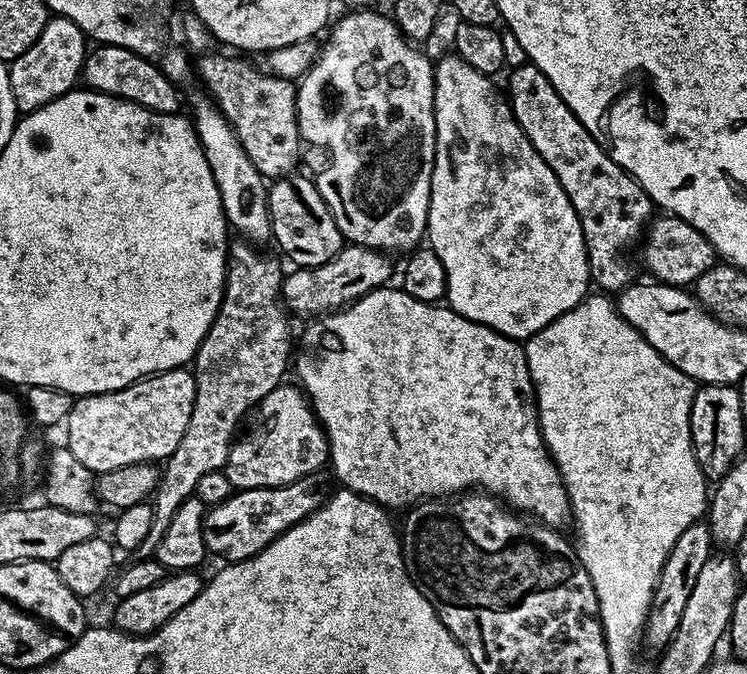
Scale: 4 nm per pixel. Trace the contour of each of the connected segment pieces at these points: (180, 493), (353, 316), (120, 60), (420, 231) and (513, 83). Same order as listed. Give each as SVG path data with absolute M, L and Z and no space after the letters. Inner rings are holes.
M243 238L229 243L224 297L194 357L196 393L190 422L186 434L182 434L182 442L163 465L160 485L151 501L150 534L142 538L142 546L138 549L141 557L155 557L158 544L182 502L196 494L198 482L206 478L206 474L221 471L228 463L228 452L237 439L236 427L240 419L251 408L253 411L270 390L280 387L287 377L284 375L290 372L292 340L288 337L289 313L282 299L286 272L280 269L274 257L263 256L256 248L259 247L255 243Z
M385 286L375 288L370 294L360 296L351 304L337 308L335 312L317 316L304 332L304 349L294 360L294 372L300 375L299 387L306 393L320 421L324 435L328 438L330 469L341 480L343 487L359 496L375 500L385 509L407 509L415 505L418 498L447 498L453 494L464 494L469 490L483 490L511 506L521 514L535 518L541 524L559 529L560 524L569 523L572 515L572 503L568 500L568 491L560 477L560 471L552 461L548 448L544 445L544 435L540 433L540 412L536 409L536 387L532 384L532 375L524 357L523 347L517 341L503 336L493 328L476 324L470 318L458 314L439 303L418 302L406 294L403 287ZM560 504L560 513L551 516L544 508L556 508Z
M106 44L97 49L97 52L87 53L82 69L83 83L88 83L85 85L89 89L105 92L107 96L120 96L123 100L133 100L135 104L141 104L152 112L176 114L181 111L177 85L149 57L140 56L117 44Z
M352 12L349 16L344 16L340 21L331 25L330 31L327 33L328 41L322 44L322 51L317 55L313 65L304 73L302 79L299 81L296 88L296 124L300 128L300 135L305 141L308 140L312 144L317 144L320 148L325 148L326 151L332 155L332 161L328 164L328 169L321 174L320 177L315 177L314 183L316 189L322 194L322 198L326 202L326 206L330 210L330 214L334 218L334 222L338 226L338 230L344 235L345 241L354 244L365 244L367 248L379 248L381 252L385 254L393 254L392 252L401 252L401 254L407 254L417 247L425 239L428 230L428 207L430 206L430 198L432 197L432 171L436 165L436 78L434 75L434 64L430 59L427 60L422 53L419 52L419 47L413 46L406 39L403 32L401 32L399 26L396 25L395 19L389 18L388 20L384 16L379 16L376 12Z
M527 62L513 67L510 74L512 77L508 80L508 92L512 95L512 100L510 99L512 118L518 122L518 126L526 134L536 153L546 161L550 170L554 170L562 190L568 195L578 214L584 245L588 251L588 274L591 283L595 287L597 284L600 287L597 289L605 293L618 294L633 283L632 264L628 261L627 248L636 239L637 243L645 235L646 225L654 216L653 202L638 181L613 162L605 145L599 144L588 133L586 126L582 126L582 122L570 110L568 103L556 93L556 87L549 82L546 74L542 74L542 70L538 70L538 66Z

